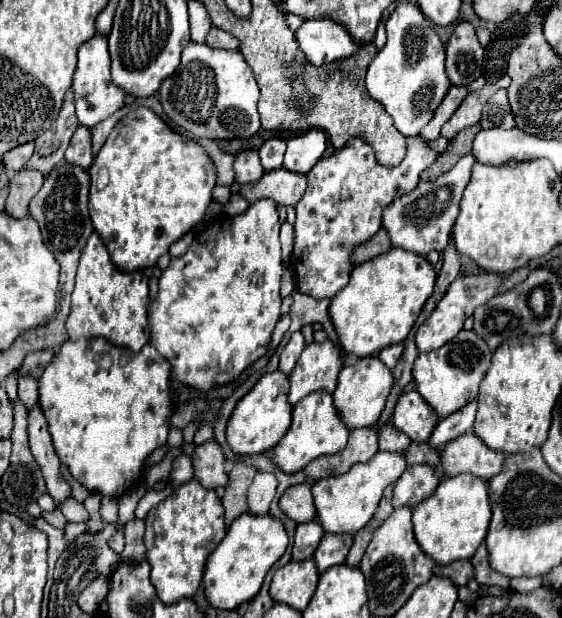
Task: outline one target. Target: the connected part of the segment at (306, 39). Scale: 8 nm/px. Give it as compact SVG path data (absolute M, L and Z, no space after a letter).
M324 19L304 21L294 33L294 39L298 41L298 49L302 49L306 61L310 61L314 67L332 63L334 59L350 57L358 49L342 25Z

